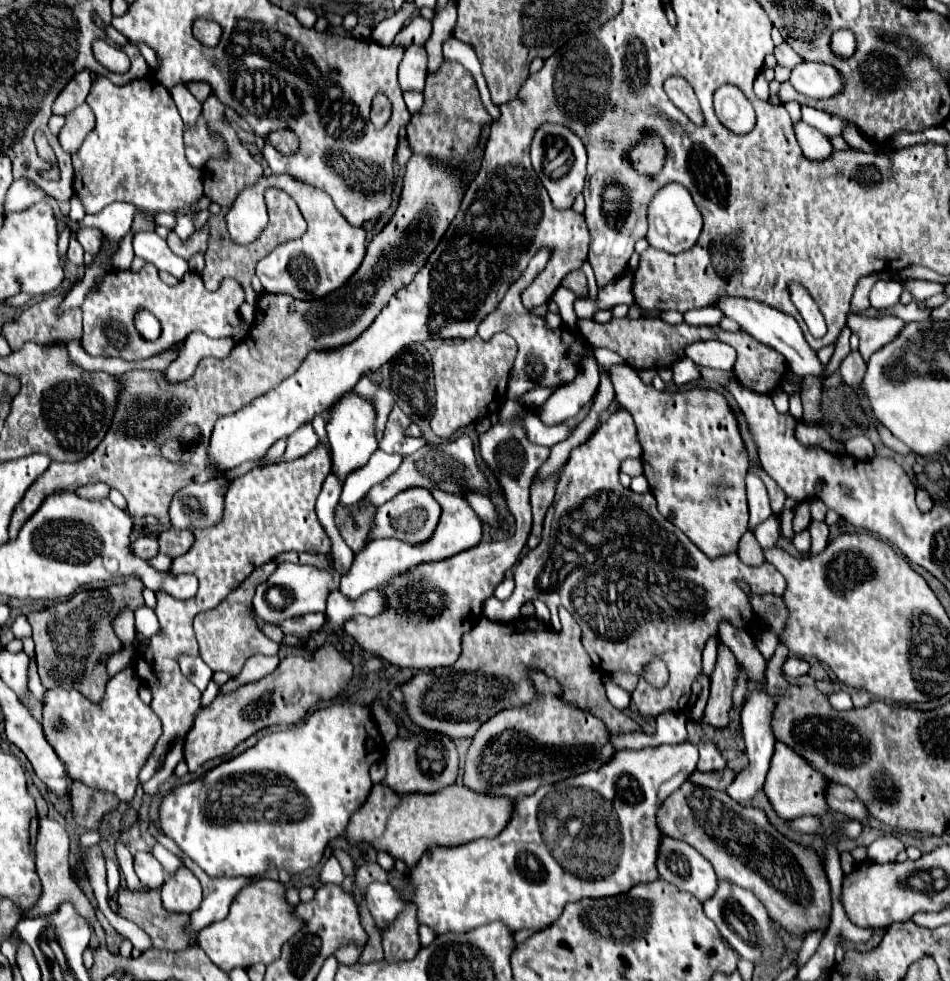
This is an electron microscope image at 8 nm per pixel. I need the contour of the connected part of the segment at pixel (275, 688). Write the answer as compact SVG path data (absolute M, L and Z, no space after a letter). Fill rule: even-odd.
M325 643L313 658L304 656L286 656L278 668L264 676L258 682L244 684L234 692L218 694L212 704L202 708L194 728L184 740L184 760L190 772L196 772L204 762L220 758L234 750L248 736L256 734L262 728L274 724L296 724L306 712L316 706L320 700L330 700L338 696L352 676L352 664L346 656Z

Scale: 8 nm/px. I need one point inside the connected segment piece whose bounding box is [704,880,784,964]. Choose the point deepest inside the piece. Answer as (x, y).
(741, 918)

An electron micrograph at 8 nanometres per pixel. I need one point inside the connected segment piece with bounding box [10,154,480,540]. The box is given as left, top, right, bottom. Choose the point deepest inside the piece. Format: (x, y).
(151, 411)

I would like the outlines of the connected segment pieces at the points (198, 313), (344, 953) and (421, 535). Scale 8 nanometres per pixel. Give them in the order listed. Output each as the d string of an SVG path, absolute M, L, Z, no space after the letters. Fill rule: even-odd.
M146 264L140 272L128 272L128 270L114 270L108 272L102 280L102 286L98 292L88 294L84 300L82 312L84 322L88 328L84 328L82 336L82 348L90 356L114 356L114 350L120 350L120 356L126 360L138 360L144 356L154 356L180 340L186 340L190 332L204 332L210 338L224 338L224 336L246 336L249 326L240 316L240 306L246 302L246 294L242 286L232 280L224 278L220 288L216 292L208 292L204 288L202 278L196 272L186 272L182 282L176 286L168 286L158 278L158 270L154 264ZM140 310L148 310L154 314L162 324L162 334L158 340L150 342L142 338L134 326L134 314Z
M348 944L348 946L340 946L340 950L334 952L334 958L338 960L338 964L356 964L360 954L362 954L362 946L356 946L356 944Z
M408 488L400 494L396 494L396 498L392 498L390 502L386 502L384 506L380 506L376 510L376 518L372 520L372 530L370 530L366 542L372 542L376 538L398 536L404 542L418 544L432 536L432 532L438 524L438 518L440 518L440 504L434 500L434 496L426 488Z

